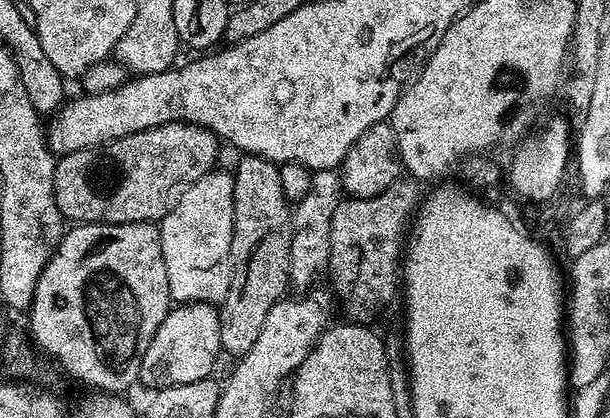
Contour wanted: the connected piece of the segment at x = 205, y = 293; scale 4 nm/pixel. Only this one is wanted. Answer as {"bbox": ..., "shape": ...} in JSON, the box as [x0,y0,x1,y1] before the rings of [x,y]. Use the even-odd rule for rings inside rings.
{"bbox":[158,170,234,305],"shape":[[[215,170],[201,176],[176,202],[176,206],[163,216],[158,228],[160,246],[164,254],[164,270],[168,274],[170,298],[175,305],[179,304],[212,304],[221,305],[230,289],[230,276],[218,272],[222,263],[231,259],[232,226],[234,225],[234,177],[229,171]]]}

